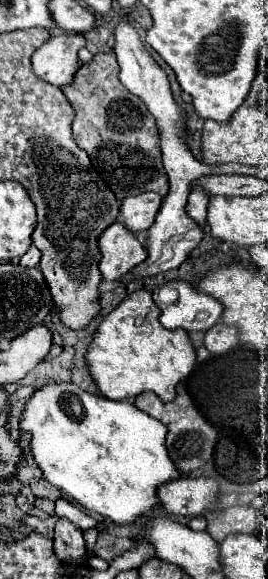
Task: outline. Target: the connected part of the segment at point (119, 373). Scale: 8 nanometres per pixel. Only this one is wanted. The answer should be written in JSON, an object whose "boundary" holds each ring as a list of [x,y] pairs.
{"boundary":[[[135,291],[103,317],[87,347],[85,361],[89,377],[105,397],[131,401],[145,391],[153,391],[167,403],[175,397],[175,385],[193,371],[195,349],[185,331],[165,331],[149,291]]]}

